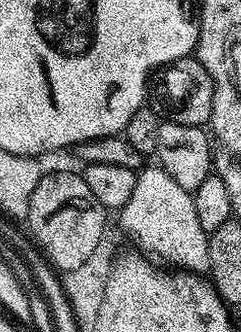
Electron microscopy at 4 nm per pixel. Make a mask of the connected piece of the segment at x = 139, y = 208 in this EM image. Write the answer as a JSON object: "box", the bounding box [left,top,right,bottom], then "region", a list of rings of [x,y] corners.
{"box":[120,166,210,273],"region":[[[143,166],[137,172],[136,189],[132,189],[128,205],[124,205],[120,212],[123,233],[135,243],[131,244],[141,254],[153,257],[159,264],[191,273],[209,272],[210,237],[196,218],[193,194],[176,185],[176,181],[172,181],[172,177],[168,177],[168,173],[161,166],[153,166]]]}

